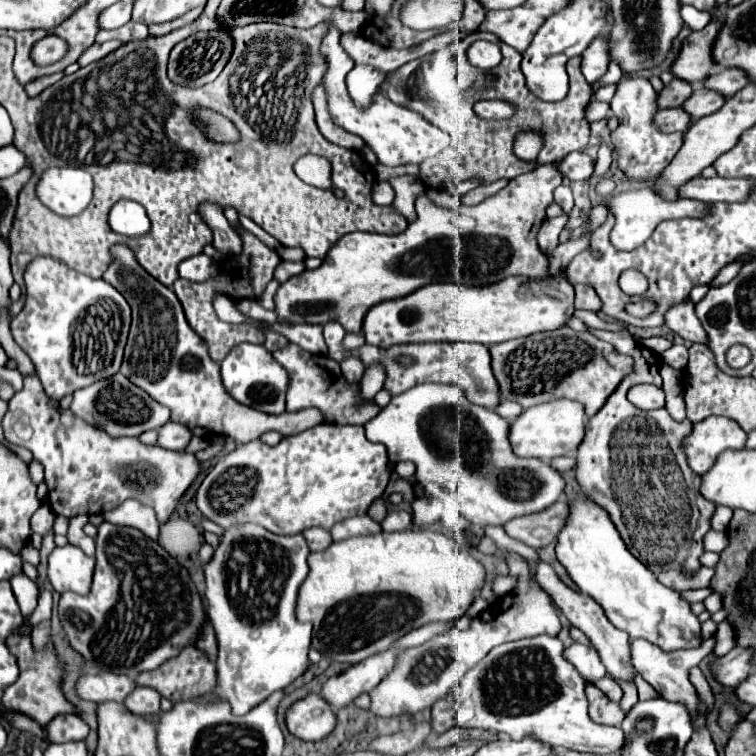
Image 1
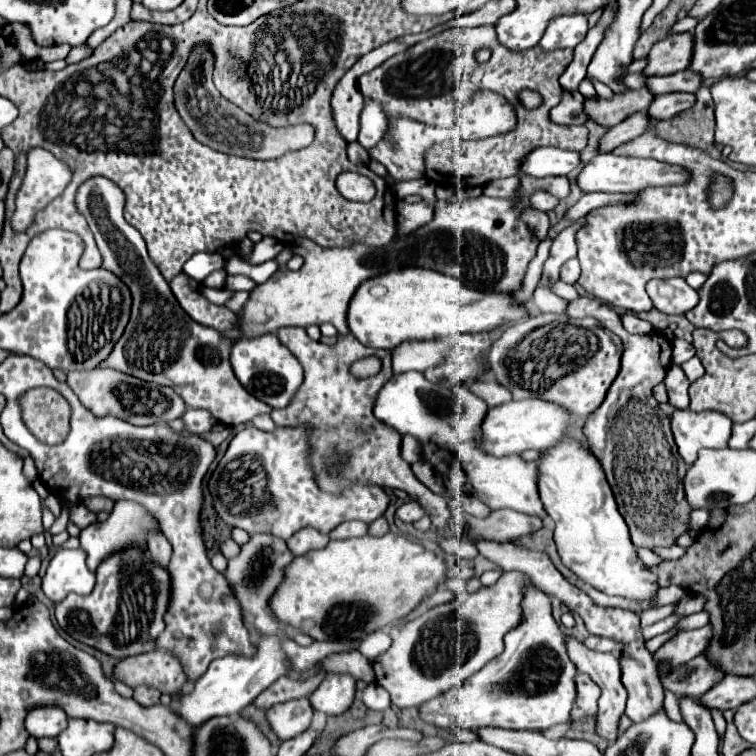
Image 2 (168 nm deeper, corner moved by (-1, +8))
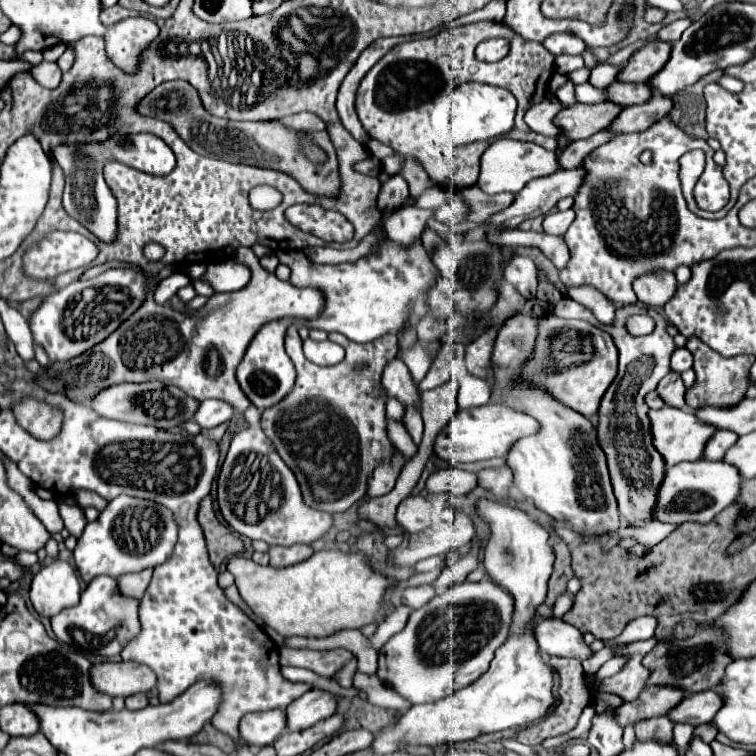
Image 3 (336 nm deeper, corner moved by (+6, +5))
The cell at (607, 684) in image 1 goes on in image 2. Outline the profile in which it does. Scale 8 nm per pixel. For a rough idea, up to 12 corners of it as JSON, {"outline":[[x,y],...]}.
{"outline":[[565,634],[571,662],[601,688],[597,734],[615,742],[627,690],[619,660]]}

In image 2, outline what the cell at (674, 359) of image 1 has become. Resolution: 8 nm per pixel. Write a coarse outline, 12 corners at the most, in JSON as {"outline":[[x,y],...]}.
{"outline":[[673,340],[673,364],[683,364],[695,356],[693,344]]}

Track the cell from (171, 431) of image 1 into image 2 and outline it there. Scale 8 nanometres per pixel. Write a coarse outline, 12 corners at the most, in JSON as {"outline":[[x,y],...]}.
{"outline":[[209,410],[183,414],[187,432],[205,434],[219,424]]}

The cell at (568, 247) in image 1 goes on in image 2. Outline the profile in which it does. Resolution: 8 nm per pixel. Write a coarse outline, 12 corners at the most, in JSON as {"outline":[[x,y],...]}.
{"outline":[[553,284],[557,292],[565,300],[578,298],[578,292],[571,284]]}

